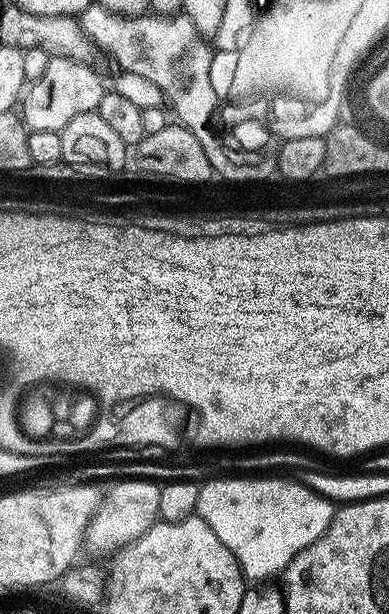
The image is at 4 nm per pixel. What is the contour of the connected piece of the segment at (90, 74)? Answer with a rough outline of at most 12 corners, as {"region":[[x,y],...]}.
{"region":[[50,56],[28,82],[19,116],[60,131],[107,91],[76,57]]}

